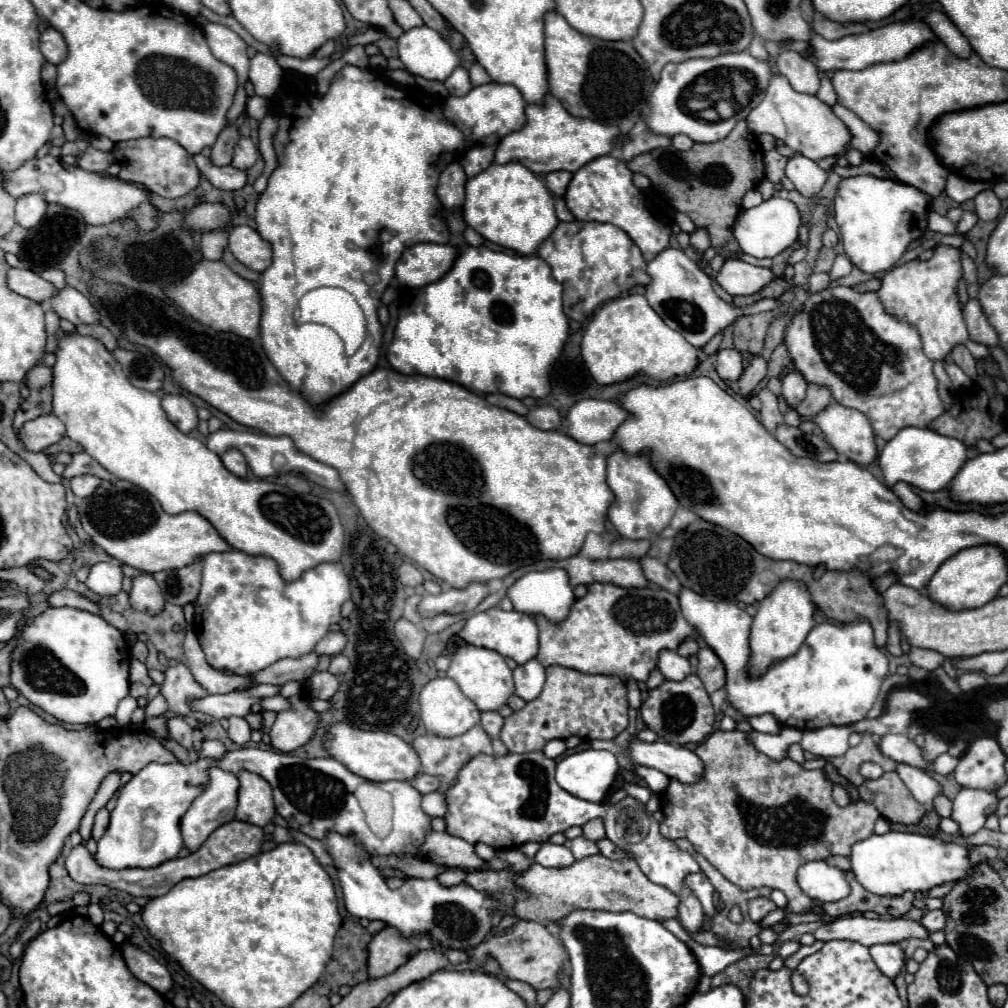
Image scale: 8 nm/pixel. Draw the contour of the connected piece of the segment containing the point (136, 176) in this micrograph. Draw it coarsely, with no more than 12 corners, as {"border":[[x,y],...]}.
{"border":[[172,139],[120,141],[120,179],[160,197],[200,183],[190,153]]}

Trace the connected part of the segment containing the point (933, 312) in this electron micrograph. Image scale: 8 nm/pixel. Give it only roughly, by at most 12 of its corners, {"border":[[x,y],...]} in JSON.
{"border":[[960,249],[888,271],[876,291],[888,313],[918,327],[944,361],[968,337],[956,285]]}

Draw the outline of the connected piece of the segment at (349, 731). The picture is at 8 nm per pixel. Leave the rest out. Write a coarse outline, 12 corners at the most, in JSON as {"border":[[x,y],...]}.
{"border":[[336,723],[324,747],[352,773],[412,781],[420,757],[398,735]]}

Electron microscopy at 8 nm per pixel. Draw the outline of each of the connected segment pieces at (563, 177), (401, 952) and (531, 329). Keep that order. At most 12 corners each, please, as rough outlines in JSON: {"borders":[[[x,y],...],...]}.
{"borders":[[[554,171],[544,177],[554,197],[564,197],[572,173]],[[384,927],[368,943],[368,977],[386,977],[426,949]],[[460,249],[402,292],[398,373],[548,395],[568,341],[540,257]]]}

